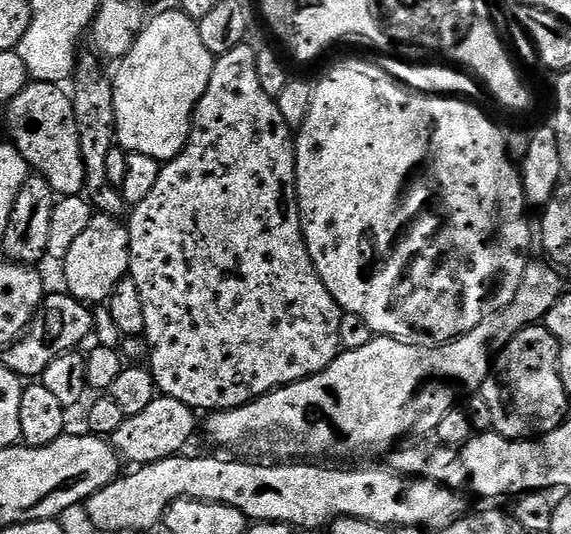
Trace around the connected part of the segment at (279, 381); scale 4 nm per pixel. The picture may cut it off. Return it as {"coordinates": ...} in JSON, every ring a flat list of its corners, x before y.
{"coordinates":[[248,43,235,46,235,50,227,50,227,54,216,57,213,61,211,82,207,82,207,90,197,103,197,109,193,111,193,128,189,132,189,140,185,143,184,150,162,167,159,182,155,182,151,194,147,194,143,202,132,205,127,216,128,279,133,280,135,286,139,286,139,298,143,298,143,340,149,343,147,367,155,378,160,395,179,398,179,402,183,402,188,408,200,410,202,413,205,411,205,414,228,412,230,408,238,408,258,396,267,395,274,388,282,388,296,380,306,380,316,372,322,372,336,358,341,348,339,322,343,313,335,298,331,298,327,286,323,286,323,278,319,278,311,262,311,254,307,250,305,235,301,229,301,211,297,208,296,182,297,153,294,133,287,126,287,122,283,122,283,114,279,114,276,99,269,96,263,86,259,86,253,48]]}

